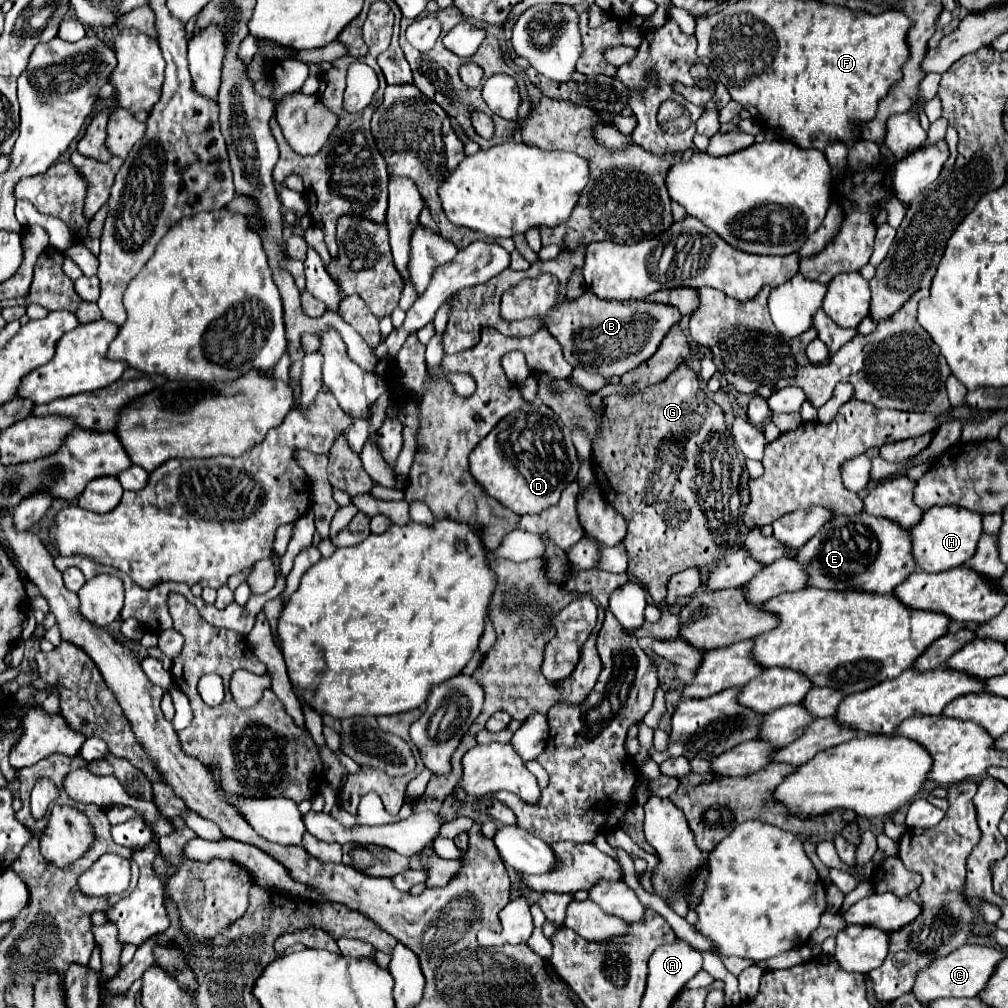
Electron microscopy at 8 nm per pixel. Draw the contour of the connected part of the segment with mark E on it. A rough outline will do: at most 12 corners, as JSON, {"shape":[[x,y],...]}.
{"shape":[[837,515],[799,551],[819,589],[891,593],[911,533]]}

